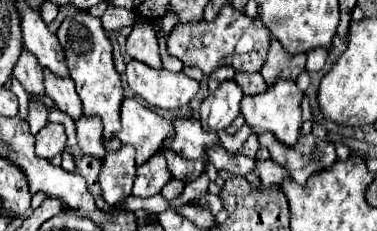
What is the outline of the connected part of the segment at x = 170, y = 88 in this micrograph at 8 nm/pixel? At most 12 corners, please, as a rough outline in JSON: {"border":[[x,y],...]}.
{"border":[[126,66],[134,94],[164,110],[186,106],[200,88],[182,72]]}

